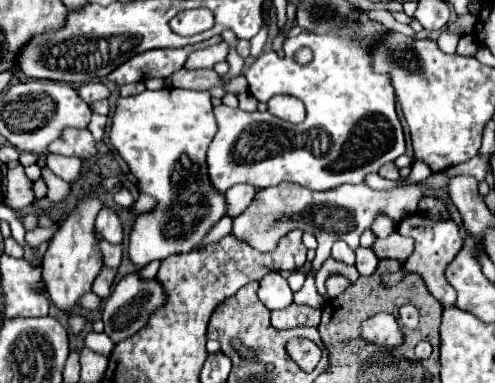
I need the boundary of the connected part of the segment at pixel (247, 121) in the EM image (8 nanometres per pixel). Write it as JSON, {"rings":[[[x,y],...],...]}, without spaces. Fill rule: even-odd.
{"rings":[[[366,22],[360,26],[360,32],[352,38],[344,38],[344,36],[334,36],[334,34],[324,34],[324,36],[318,36],[318,34],[298,34],[298,36],[292,36],[292,38],[286,38],[284,42],[284,58],[280,58],[276,52],[264,52],[260,58],[254,60],[254,64],[248,68],[248,72],[244,74],[248,80],[250,80],[250,92],[252,96],[256,96],[256,100],[260,102],[266,102],[270,100],[272,96],[276,94],[290,94],[290,96],[296,96],[304,102],[306,106],[306,120],[302,124],[290,124],[290,122],[282,122],[278,120],[276,116],[272,116],[270,112],[244,112],[244,110],[238,110],[238,108],[228,108],[226,104],[220,104],[214,108],[214,116],[218,120],[218,134],[214,136],[210,148],[208,148],[208,174],[210,174],[210,180],[214,184],[216,190],[222,190],[226,192],[230,186],[242,182],[242,184],[260,184],[262,188],[268,188],[268,186],[276,186],[280,182],[296,182],[296,184],[302,184],[310,190],[332,190],[334,186],[340,186],[340,184],[362,184],[364,182],[364,176],[370,174],[370,172],[378,172],[378,168],[390,160],[396,160],[398,156],[402,156],[406,152],[406,142],[404,142],[404,132],[402,132],[402,126],[400,126],[400,120],[396,116],[396,94],[394,94],[394,88],[390,84],[390,78],[386,74],[374,74],[370,70],[370,46],[378,42],[378,36],[382,34],[384,26],[380,22]],[[308,46],[312,52],[314,52],[314,60],[308,64],[308,66],[300,66],[294,62],[294,52]]]}

